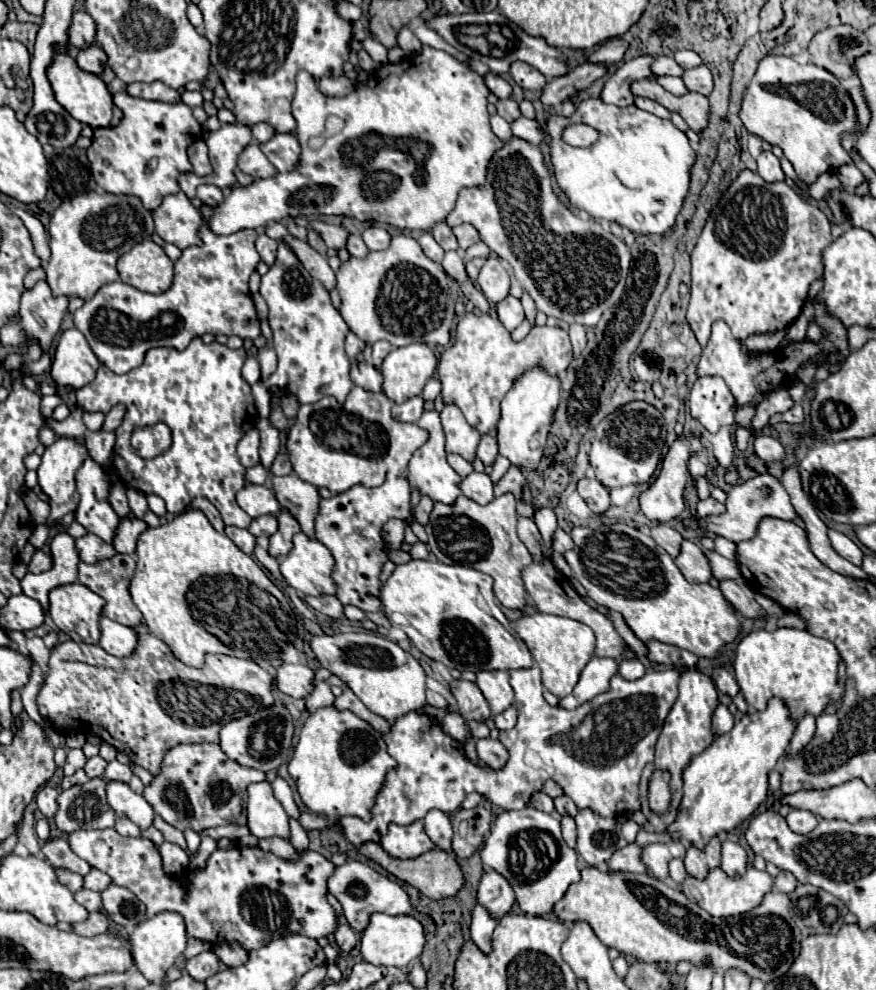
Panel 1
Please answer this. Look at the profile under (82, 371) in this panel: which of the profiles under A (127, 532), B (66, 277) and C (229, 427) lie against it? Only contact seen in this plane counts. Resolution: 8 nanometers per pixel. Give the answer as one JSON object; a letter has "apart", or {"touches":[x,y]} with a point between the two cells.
{"A":"apart","B":"apart","C":{"touches":[90,381]}}

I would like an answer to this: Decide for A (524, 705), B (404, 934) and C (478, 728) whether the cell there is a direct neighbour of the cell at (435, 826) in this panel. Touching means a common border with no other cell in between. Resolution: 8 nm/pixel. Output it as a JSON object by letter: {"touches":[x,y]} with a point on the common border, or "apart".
{"A":{"touches":[437,809]},"B":"apart","C":"apart"}

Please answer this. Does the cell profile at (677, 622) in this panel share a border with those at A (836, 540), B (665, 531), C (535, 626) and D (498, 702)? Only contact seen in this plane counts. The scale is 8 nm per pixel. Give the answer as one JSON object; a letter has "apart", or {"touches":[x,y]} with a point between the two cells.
{"A":"apart","B":{"touches":[660,545]},"C":"apart","D":"apart"}

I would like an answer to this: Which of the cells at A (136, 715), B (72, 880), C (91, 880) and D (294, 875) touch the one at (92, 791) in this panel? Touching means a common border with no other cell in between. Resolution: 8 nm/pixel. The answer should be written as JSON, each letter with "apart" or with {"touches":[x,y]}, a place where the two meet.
{"A":"apart","B":"apart","C":"apart","D":{"touches":[90,829]}}

